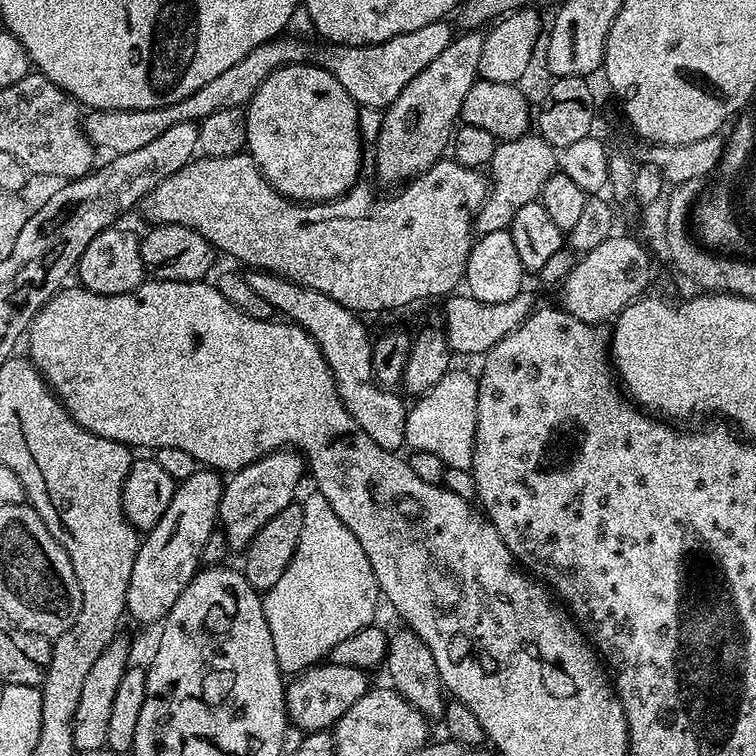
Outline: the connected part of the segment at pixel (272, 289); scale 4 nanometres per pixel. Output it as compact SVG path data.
M248 270L243 273L246 282L256 291L277 313L285 312L291 323L299 324L305 328L319 344L322 354L332 371L332 377L336 383L338 394L346 406L346 410L382 446L382 450L399 453L400 447L405 447L408 435L404 427L408 417L408 408L395 395L391 388L383 388L372 369L372 342L373 337L368 336L368 328L363 324L361 317L352 312L342 302L334 302L326 294L322 294L313 288L304 288L301 284L295 284L293 280L287 280L273 272L261 272Z

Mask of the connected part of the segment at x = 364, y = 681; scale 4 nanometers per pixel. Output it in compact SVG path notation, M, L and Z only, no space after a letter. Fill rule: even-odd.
M321 662L314 664L310 668L304 669L303 672L293 675L287 681L284 690L284 711L287 719L296 728L301 728L301 733L323 732L331 729L342 718L342 714L346 714L346 710L350 710L350 706L354 706L354 702L358 702L358 698L362 698L370 687L368 681L369 673L363 668L355 668L354 666L338 666L331 662Z

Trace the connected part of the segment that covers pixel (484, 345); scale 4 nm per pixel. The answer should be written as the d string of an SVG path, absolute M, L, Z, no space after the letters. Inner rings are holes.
M521 290L514 298L507 302L478 302L478 298L467 294L452 294L443 301L444 304L444 337L448 339L448 346L453 353L464 356L483 357L506 334L518 330L522 322L531 314L534 307L532 296L528 290Z

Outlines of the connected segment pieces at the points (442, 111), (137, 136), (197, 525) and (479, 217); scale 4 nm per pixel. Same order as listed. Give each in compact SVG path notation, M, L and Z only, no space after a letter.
M467 29L453 37L452 44L442 50L438 58L430 62L385 109L382 128L374 145L374 166L382 183L403 185L428 172L430 166L445 155L459 121L463 99L478 79L485 38L483 29Z
M281 34L267 40L262 46L250 50L242 62L234 62L230 70L218 74L211 82L206 82L202 90L194 90L194 94L186 94L182 102L174 102L165 108L150 110L92 110L83 117L84 136L96 150L108 152L112 156L127 154L132 150L149 145L154 138L160 138L170 126L180 122L201 121L210 118L210 114L218 114L218 110L231 108L243 109L254 98L258 86L274 74L282 66L302 64L309 59L312 48L307 39L291 34Z
M198 470L190 474L190 478L179 481L174 490L174 498L170 498L170 506L166 506L166 514L158 518L158 522L141 539L140 548L134 558L134 570L130 570L130 586L128 587L129 617L133 616L140 624L152 624L163 621L164 617L172 611L174 602L188 588L188 583L195 580L196 573L201 571L200 555L202 546L206 546L206 538L217 531L218 517L220 515L220 499L224 493L225 481L221 473L215 470Z
M529 134L522 138L499 141L490 165L490 191L476 215L475 231L485 236L494 234L494 230L511 229L514 214L539 197L542 186L546 186L546 182L557 170L557 149L548 145L540 135Z

